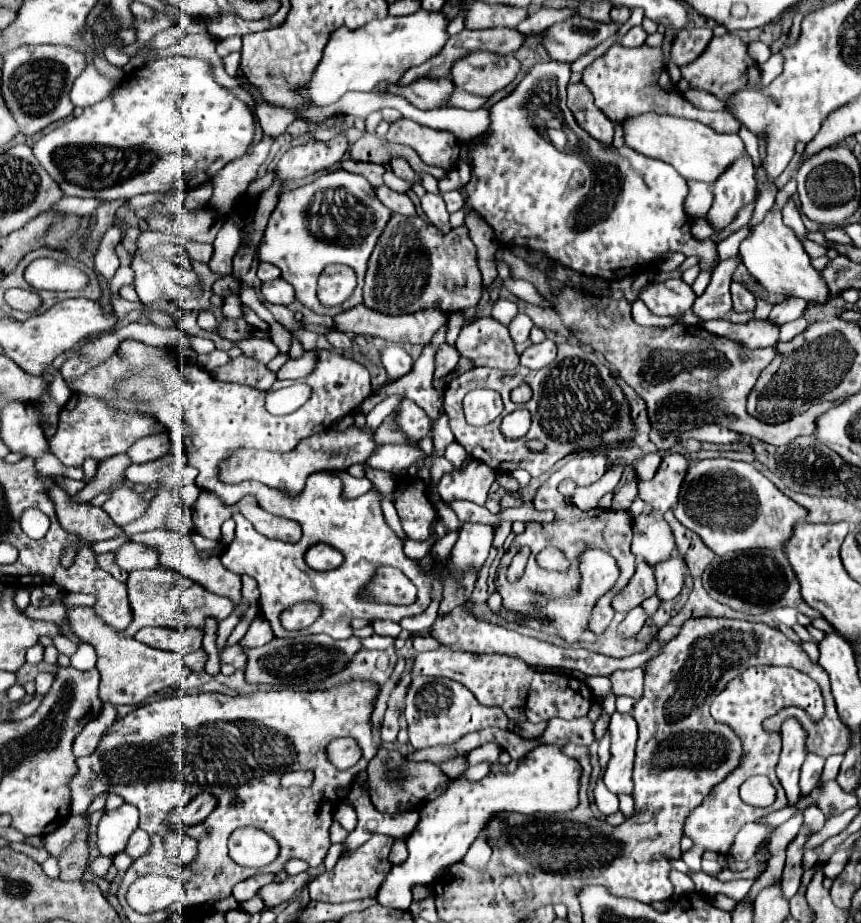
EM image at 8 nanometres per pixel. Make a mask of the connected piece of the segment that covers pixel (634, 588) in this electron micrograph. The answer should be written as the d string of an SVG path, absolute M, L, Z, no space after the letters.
M639 562L633 578L629 580L629 584L617 596L613 596L611 606L613 606L615 612L625 612L627 614L653 594L655 594L653 568L645 562Z

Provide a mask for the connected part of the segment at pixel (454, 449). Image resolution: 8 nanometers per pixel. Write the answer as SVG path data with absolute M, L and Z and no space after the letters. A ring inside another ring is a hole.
M456 441L447 446L444 454L444 456L453 463L455 469L457 470L461 469L462 462L467 455L468 454L463 446L458 444Z

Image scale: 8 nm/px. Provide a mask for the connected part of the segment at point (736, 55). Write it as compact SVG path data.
M725 34L721 38L713 38L707 50L691 64L681 68L683 78L691 84L691 88L711 92L713 96L727 100L739 94L739 90L761 90L761 72L757 62L751 58L747 50L747 42L743 42L735 34Z

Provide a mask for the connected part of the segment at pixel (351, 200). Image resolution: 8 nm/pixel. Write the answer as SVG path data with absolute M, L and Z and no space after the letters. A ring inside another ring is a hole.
M335 170L315 178L311 184L281 192L279 204L269 216L263 240L257 250L259 262L269 262L281 270L283 280L295 288L295 300L317 314L335 316L363 302L361 288L367 260L375 248L375 240L383 232L391 210L375 196L375 188L359 174ZM327 264L347 264L357 274L357 288L339 306L323 306L317 298L317 280Z

